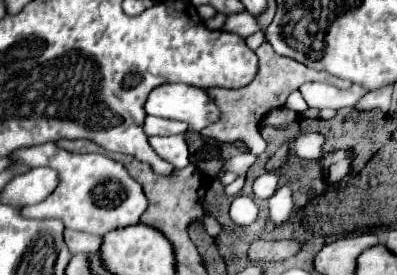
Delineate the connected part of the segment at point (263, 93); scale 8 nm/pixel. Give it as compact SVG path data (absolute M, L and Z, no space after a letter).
M264 41L260 45L260 49L256 49L256 55L258 55L260 63L258 63L258 73L256 73L256 77L252 79L250 85L246 85L242 89L222 89L222 87L208 89L208 93L212 93L212 97L216 97L216 101L220 101L222 119L216 125L205 127L200 132L204 137L216 141L226 141L226 143L234 143L234 141L240 141L242 139L252 153L260 155L260 153L264 153L266 143L264 143L264 139L258 133L258 123L272 109L284 107L286 97L292 91L296 91L302 83L306 83L306 81L326 81L326 83L332 83L332 85L336 85L340 89L348 89L352 85L350 81L342 81L342 79L332 77L328 73L312 71L306 65L302 65L302 63L290 59L290 57L278 55L268 41Z

